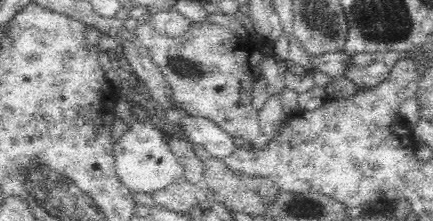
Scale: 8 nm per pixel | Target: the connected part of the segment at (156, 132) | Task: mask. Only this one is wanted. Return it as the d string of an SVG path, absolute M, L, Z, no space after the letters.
M123 97L117 104L117 115L131 124L129 130L121 136L115 146L116 170L124 186L127 186L133 193L149 194L153 197L157 195L157 192L185 178L186 166L169 146L167 137L157 124L137 122L136 117L131 113L129 104Z

